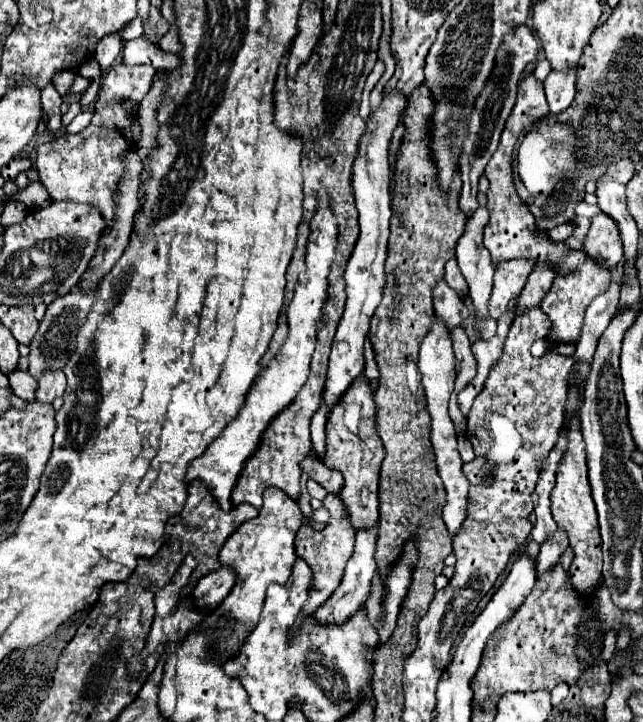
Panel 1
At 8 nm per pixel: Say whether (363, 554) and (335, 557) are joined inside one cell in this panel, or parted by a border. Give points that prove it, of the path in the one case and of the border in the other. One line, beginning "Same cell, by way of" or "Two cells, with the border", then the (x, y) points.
Two cells, with the border (315, 613), (317, 608), (320, 608), (321, 604), (324, 604), (329, 599), (329, 596), (340, 586), (348, 559), (352, 556), (354, 550), (357, 532)

